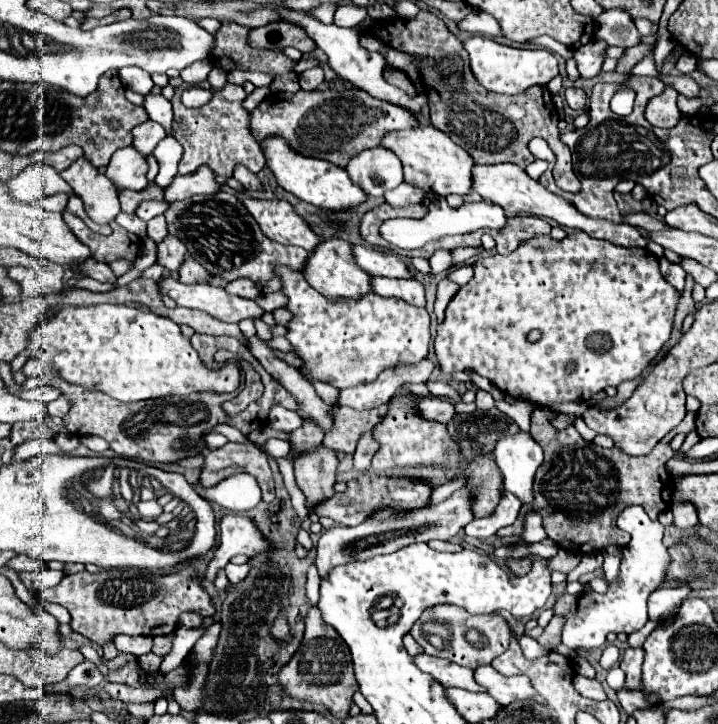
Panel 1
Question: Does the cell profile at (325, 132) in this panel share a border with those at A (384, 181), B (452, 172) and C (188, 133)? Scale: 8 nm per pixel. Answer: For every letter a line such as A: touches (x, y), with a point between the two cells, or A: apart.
A: touches (359, 153)
B: touches (397, 129)
C: touches (250, 129)

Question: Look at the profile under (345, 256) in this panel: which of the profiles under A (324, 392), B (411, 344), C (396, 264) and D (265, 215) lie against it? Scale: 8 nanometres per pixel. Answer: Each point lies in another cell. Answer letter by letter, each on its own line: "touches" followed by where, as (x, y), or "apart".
A: apart
B: touches (326, 295)
C: touches (357, 264)
D: touches (315, 246)

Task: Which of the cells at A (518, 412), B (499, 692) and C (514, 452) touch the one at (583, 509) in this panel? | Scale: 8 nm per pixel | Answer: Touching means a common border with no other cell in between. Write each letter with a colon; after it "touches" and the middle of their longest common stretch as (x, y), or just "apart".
A: touches (530, 419)
B: apart
C: touches (538, 467)

